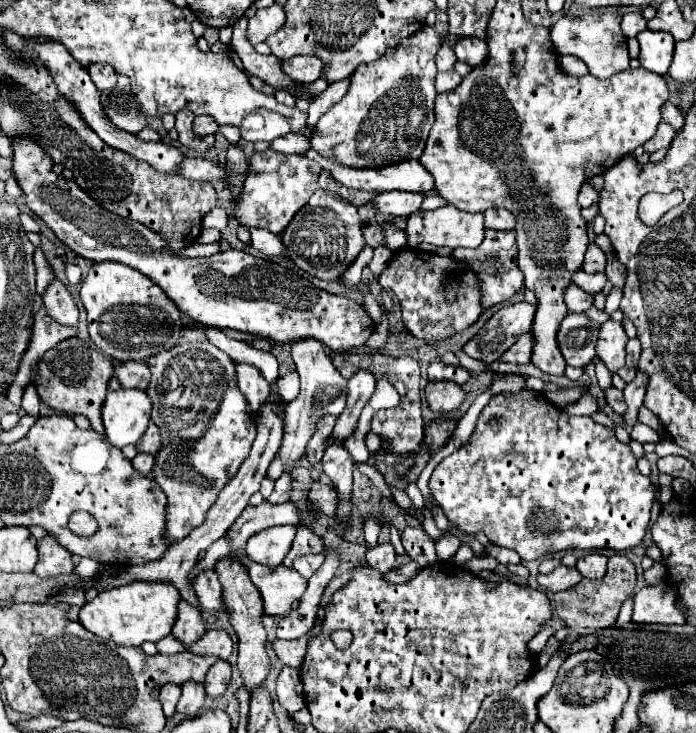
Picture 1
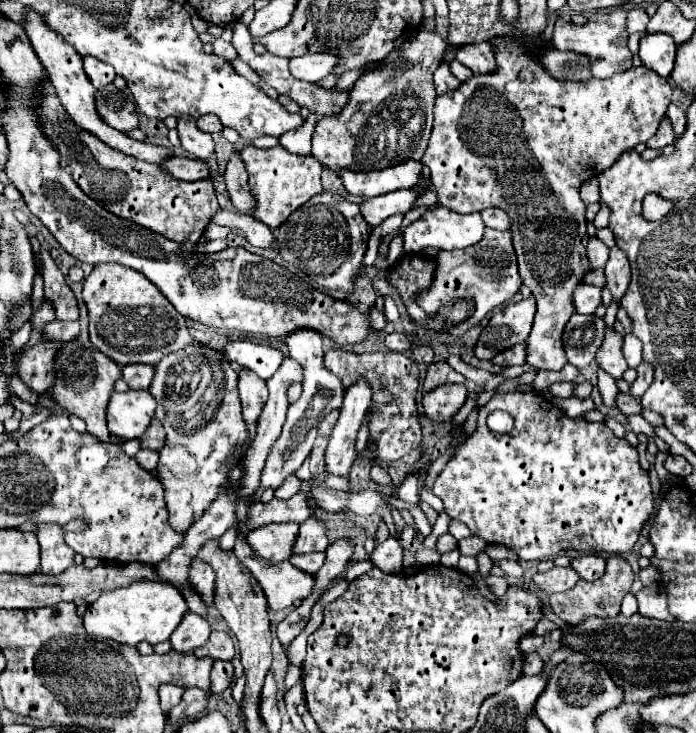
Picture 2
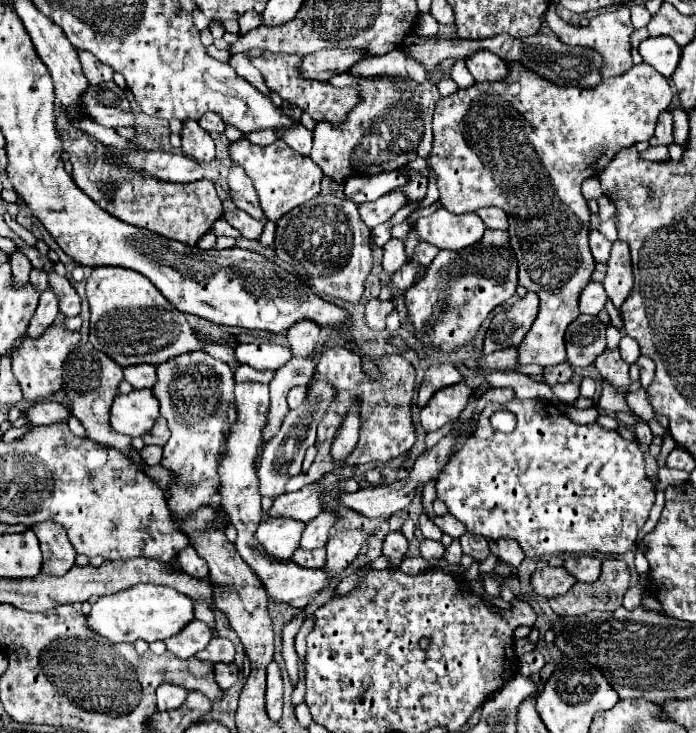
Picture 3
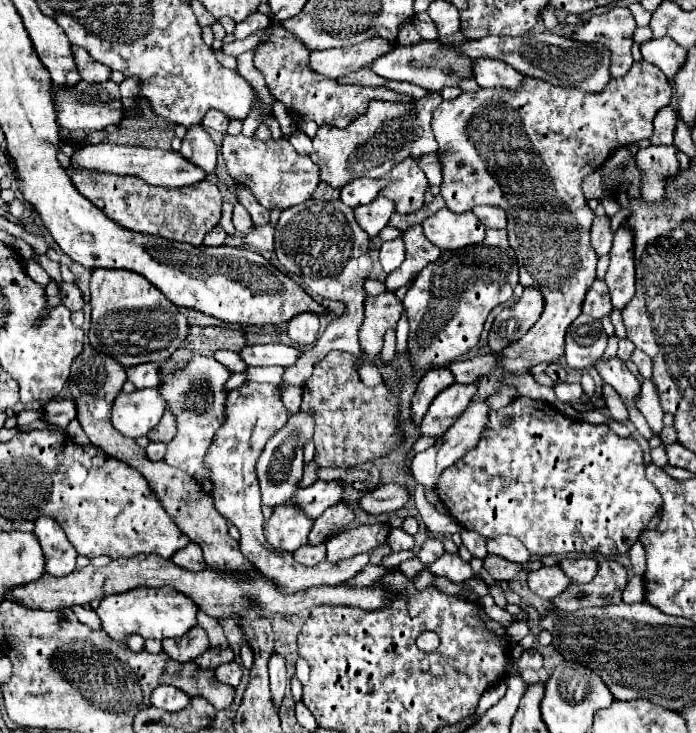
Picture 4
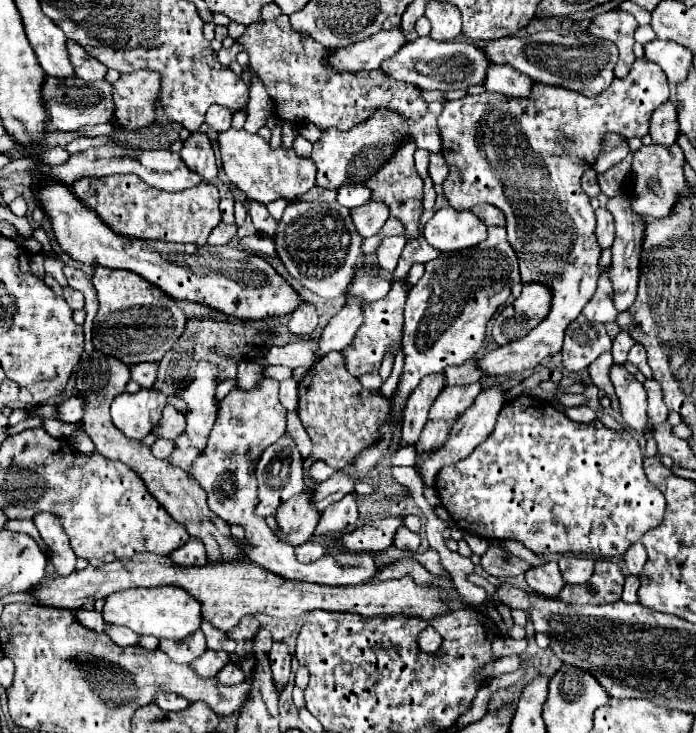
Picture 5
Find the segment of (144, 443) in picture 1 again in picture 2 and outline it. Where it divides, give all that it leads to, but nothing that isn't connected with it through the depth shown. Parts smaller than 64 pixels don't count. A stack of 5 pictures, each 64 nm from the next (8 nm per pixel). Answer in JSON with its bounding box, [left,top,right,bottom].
[140,420,166,450]

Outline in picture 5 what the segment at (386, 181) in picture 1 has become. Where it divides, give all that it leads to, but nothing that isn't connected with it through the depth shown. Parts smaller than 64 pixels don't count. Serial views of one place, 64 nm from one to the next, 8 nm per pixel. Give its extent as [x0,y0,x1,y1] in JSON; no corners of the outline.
[336,152,448,208]

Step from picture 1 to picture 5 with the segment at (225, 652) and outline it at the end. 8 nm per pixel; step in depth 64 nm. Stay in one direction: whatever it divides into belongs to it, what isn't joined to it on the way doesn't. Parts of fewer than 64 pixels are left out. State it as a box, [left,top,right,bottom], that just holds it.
[192,650,230,678]

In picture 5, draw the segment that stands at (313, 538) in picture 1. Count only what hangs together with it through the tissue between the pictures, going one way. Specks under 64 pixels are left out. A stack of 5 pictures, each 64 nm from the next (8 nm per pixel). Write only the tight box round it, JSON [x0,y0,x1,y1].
[316,492,358,536]

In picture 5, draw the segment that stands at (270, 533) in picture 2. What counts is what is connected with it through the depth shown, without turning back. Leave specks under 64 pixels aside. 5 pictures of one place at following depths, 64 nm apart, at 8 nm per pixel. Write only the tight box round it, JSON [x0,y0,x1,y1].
[276,488,322,546]

